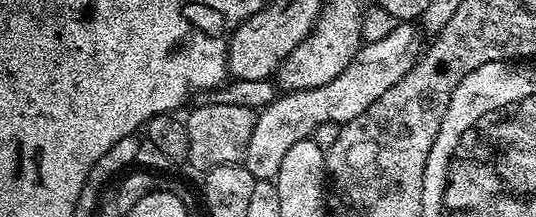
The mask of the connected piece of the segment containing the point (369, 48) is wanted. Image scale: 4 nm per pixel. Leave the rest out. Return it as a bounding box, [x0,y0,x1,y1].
[244,22,420,180]

